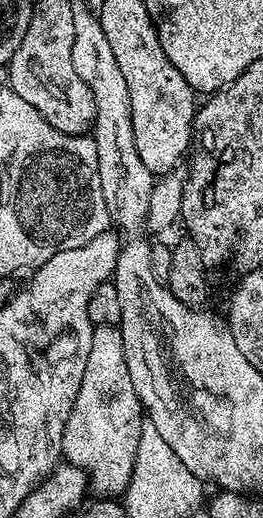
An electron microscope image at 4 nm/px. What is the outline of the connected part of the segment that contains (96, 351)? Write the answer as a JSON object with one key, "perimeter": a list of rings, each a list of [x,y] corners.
{"perimeter":[[[93,337],[93,349],[85,365],[85,377],[75,408],[65,425],[63,459],[89,473],[89,485],[99,499],[115,499],[126,492],[133,477],[139,439],[145,426],[145,410],[133,389],[132,374],[125,361],[123,339]]]}

